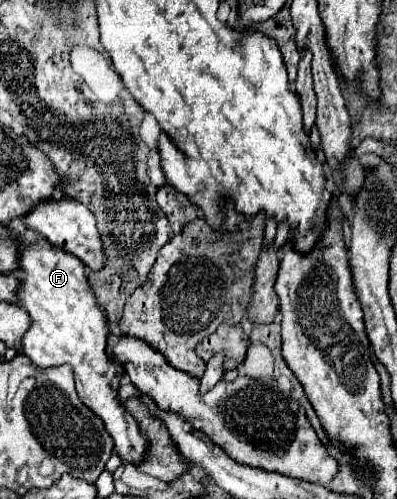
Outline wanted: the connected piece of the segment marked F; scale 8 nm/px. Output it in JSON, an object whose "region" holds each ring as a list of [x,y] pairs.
{"region":[[[26,231],[20,241],[20,271],[26,275],[22,289],[18,293],[20,307],[24,307],[32,319],[32,327],[22,339],[24,355],[36,367],[58,367],[72,365],[78,397],[94,411],[96,417],[104,421],[114,447],[124,465],[136,465],[144,459],[148,451],[148,441],[140,433],[138,421],[128,413],[118,399],[120,381],[124,377],[124,367],[108,357],[108,321],[104,309],[98,305],[96,297],[88,285],[86,271],[82,273],[80,259],[56,251],[44,237],[34,231]]]}

